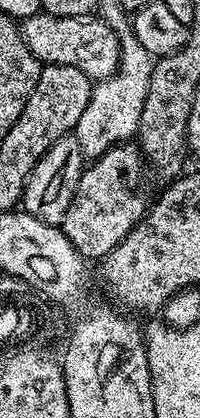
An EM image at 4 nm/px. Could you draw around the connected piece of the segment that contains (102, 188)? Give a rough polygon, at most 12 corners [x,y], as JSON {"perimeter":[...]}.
{"perimeter":[[128,142],[85,167],[62,225],[85,261],[146,211]]}

